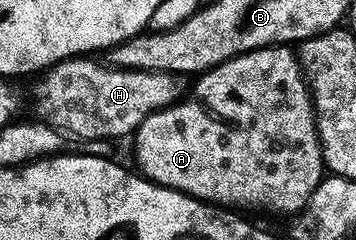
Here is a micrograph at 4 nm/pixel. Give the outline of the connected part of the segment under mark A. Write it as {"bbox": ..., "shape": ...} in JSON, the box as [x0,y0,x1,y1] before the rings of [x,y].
{"bbox":[134,45,322,215],"shape":[[[277,45],[260,47],[256,51],[248,51],[245,55],[236,55],[232,59],[228,59],[224,64],[230,67],[230,77],[242,77],[244,83],[244,103],[246,103],[246,117],[242,117],[242,125],[216,115],[210,110],[210,105],[206,101],[206,97],[202,95],[194,95],[194,97],[181,98],[175,103],[171,103],[169,107],[163,107],[161,111],[155,111],[150,117],[146,117],[146,121],[142,121],[142,125],[134,133],[136,139],[136,163],[139,174],[144,178],[152,180],[154,183],[160,184],[161,187],[172,187],[176,191],[181,191],[183,195],[192,195],[196,199],[201,199],[203,203],[219,205],[225,209],[244,209],[240,207],[261,207],[264,211],[273,211],[276,215],[292,215],[303,212],[308,206],[308,199],[314,193],[314,189],[320,184],[322,178],[322,156],[320,154],[320,136],[316,130],[317,112],[314,110],[313,92],[310,90],[309,84],[304,81],[304,71],[300,68],[300,63],[296,60],[296,55],[292,52],[293,48],[288,45]]]}

